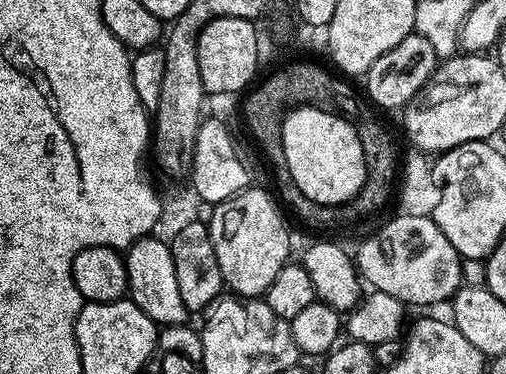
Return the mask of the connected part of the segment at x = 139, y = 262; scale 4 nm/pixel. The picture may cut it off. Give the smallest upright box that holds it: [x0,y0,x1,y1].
[124,235,190,326]

